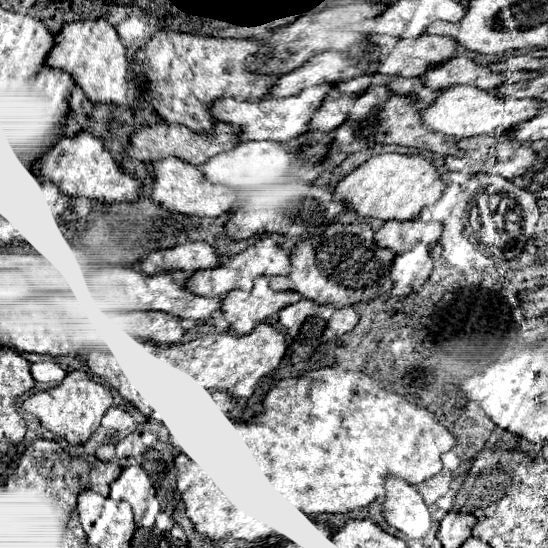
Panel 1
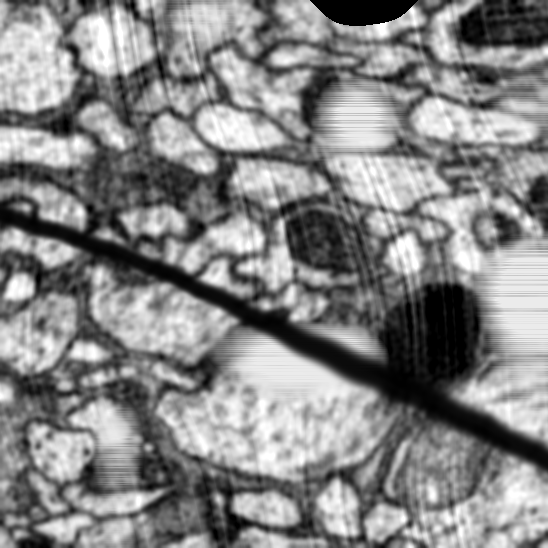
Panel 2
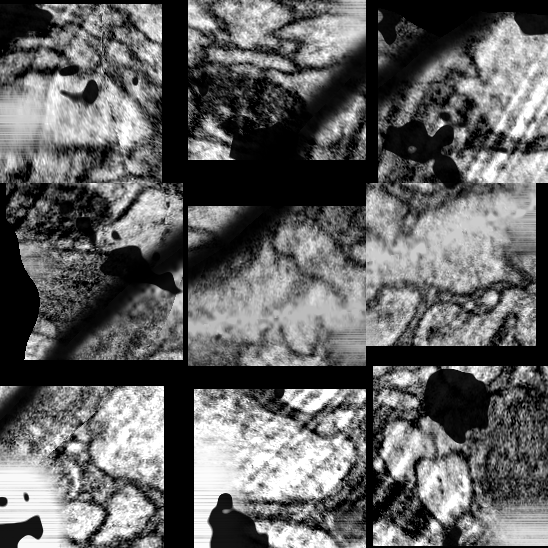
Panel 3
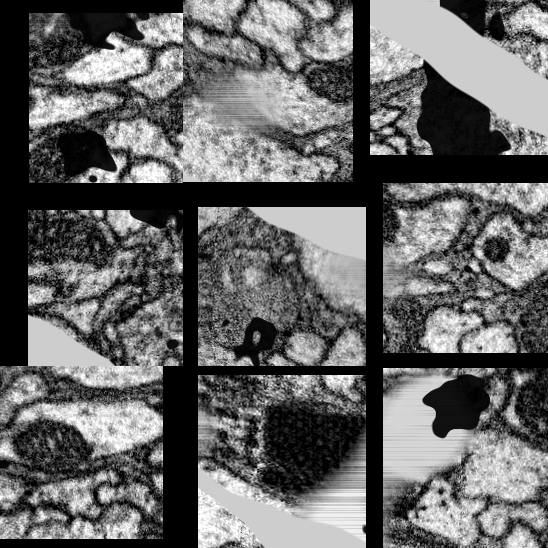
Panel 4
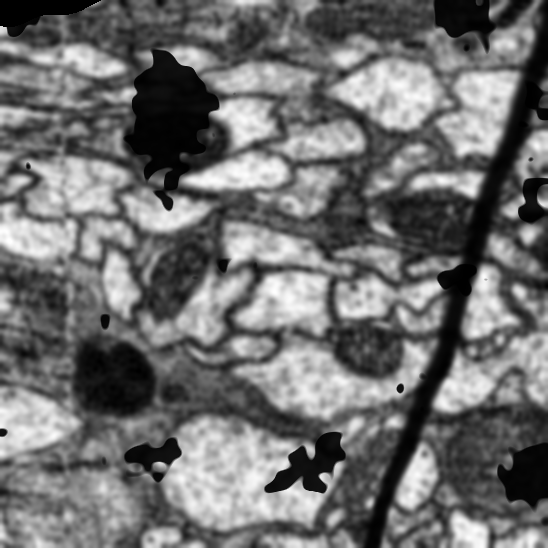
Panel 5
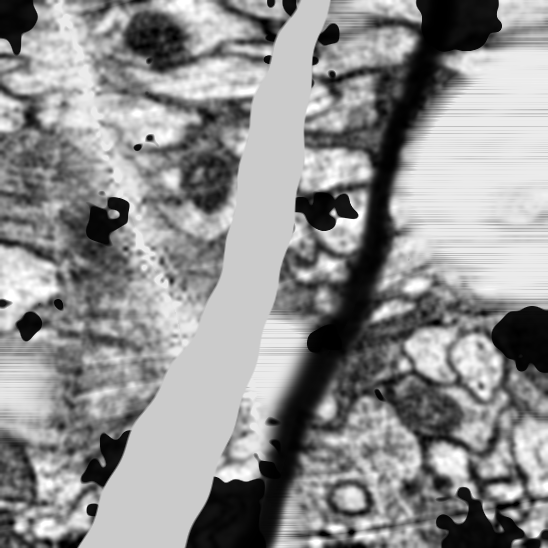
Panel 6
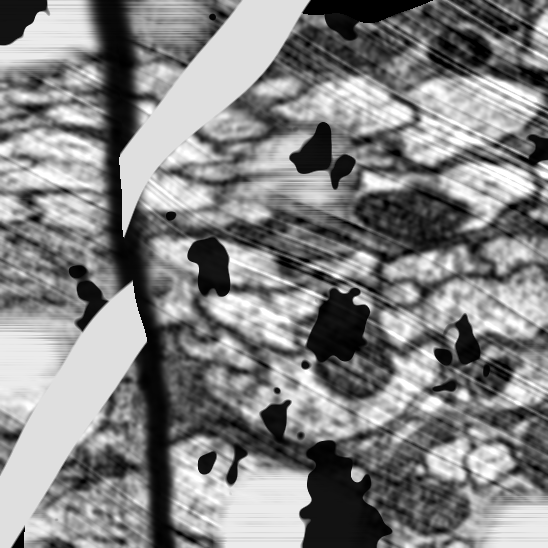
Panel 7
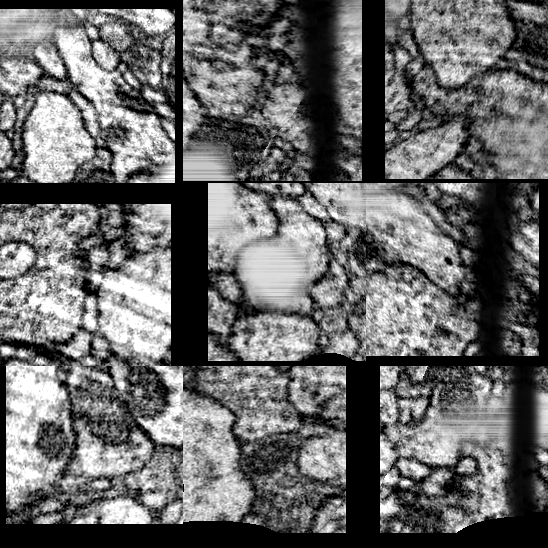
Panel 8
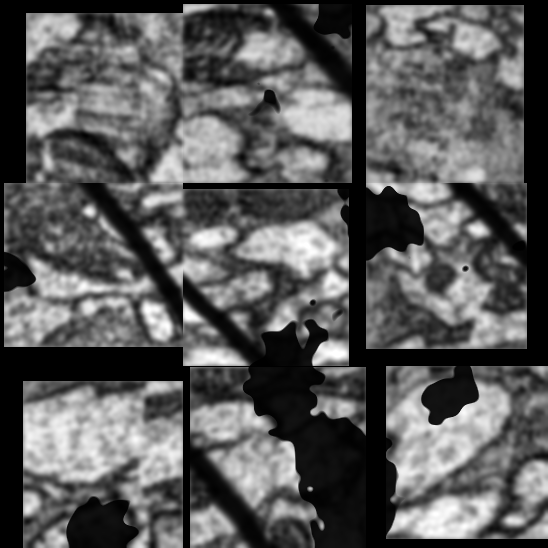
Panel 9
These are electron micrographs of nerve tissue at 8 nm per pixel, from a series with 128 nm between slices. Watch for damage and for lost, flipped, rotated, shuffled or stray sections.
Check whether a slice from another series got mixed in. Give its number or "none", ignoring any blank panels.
8

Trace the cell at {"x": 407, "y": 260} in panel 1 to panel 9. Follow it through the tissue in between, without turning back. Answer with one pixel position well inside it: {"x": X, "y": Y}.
{"x": 476, "y": 42}

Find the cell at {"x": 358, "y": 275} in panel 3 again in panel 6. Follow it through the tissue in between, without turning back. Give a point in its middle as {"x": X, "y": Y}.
{"x": 314, "y": 170}

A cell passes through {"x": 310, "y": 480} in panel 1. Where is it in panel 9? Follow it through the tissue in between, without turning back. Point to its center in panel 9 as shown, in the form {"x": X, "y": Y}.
{"x": 82, "y": 439}

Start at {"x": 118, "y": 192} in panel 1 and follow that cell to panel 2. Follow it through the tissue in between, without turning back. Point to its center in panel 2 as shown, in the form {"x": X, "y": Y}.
{"x": 99, "y": 117}

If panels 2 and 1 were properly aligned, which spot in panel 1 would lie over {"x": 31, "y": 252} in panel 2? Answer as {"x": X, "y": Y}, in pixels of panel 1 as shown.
{"x": 43, "y": 347}

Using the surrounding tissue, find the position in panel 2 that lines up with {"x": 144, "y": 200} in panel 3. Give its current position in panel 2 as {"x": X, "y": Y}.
{"x": 509, "y": 197}

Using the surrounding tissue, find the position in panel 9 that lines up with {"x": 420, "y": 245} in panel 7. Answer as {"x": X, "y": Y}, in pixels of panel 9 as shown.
{"x": 226, "y": 398}

